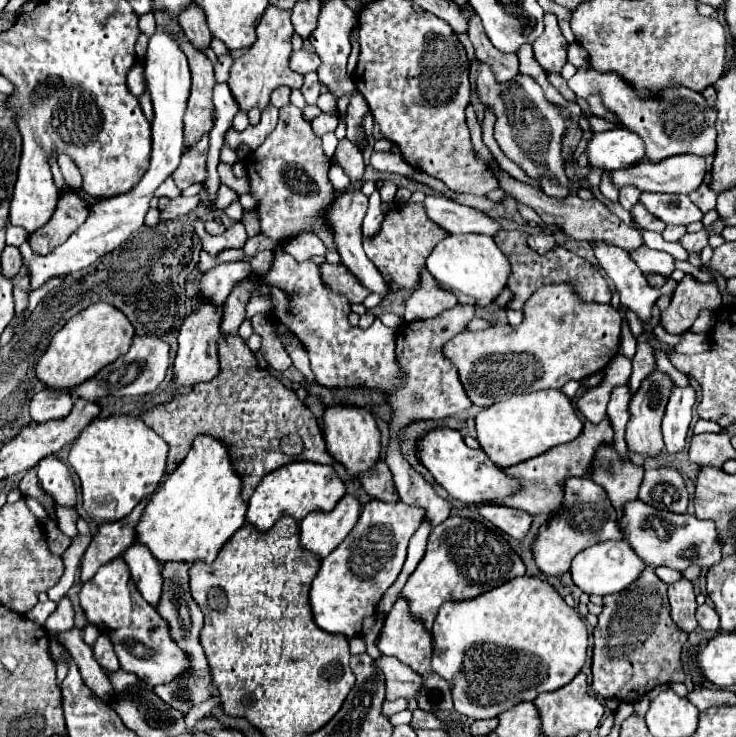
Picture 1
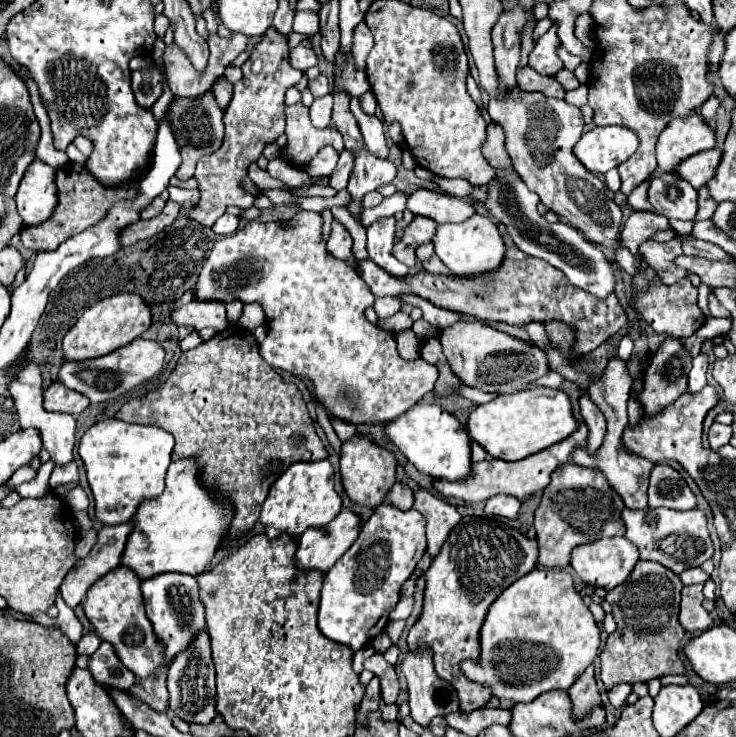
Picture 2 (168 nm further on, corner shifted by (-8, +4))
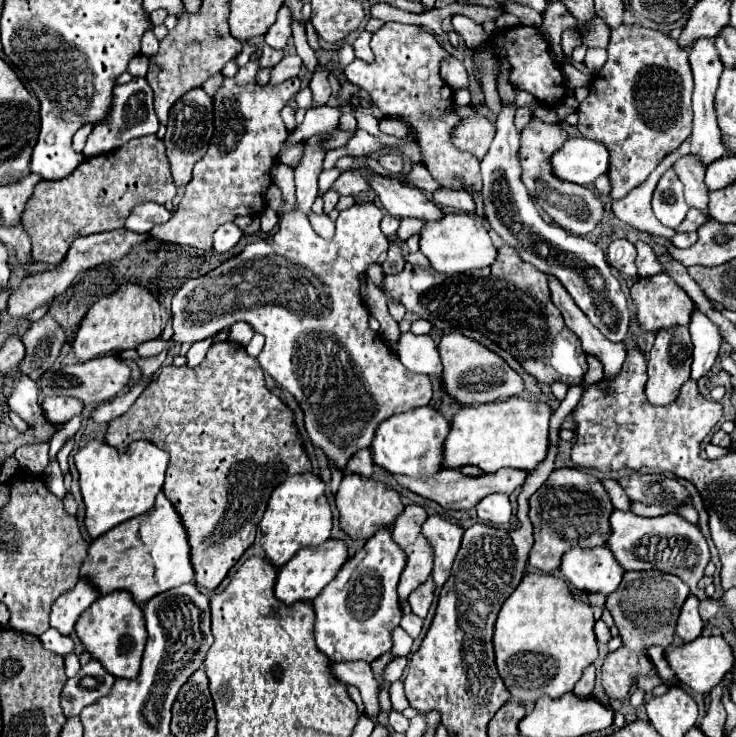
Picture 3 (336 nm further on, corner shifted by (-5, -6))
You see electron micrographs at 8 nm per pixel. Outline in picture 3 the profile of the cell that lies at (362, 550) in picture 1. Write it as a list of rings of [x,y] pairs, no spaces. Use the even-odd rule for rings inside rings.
[[[383,528],[377,536],[365,542],[363,550],[347,560],[341,572],[333,578],[333,584],[311,602],[315,610],[315,642],[331,662],[373,662],[377,656],[391,650],[391,630],[401,622],[397,596],[401,568],[405,568],[405,554],[393,544],[391,532]]]

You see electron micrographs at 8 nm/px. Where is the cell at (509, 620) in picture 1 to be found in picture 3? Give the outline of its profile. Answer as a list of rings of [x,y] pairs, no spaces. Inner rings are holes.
[[[543,572],[525,574],[521,584],[501,606],[493,634],[497,670],[511,698],[529,704],[539,696],[557,698],[571,692],[583,668],[597,658],[593,624],[591,606],[575,600],[561,578]]]

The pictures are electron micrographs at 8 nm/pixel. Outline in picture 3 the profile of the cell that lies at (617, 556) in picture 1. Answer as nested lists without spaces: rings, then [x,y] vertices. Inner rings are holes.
[[[575,546],[563,554],[559,570],[575,588],[585,592],[601,592],[605,596],[617,590],[625,572],[617,560],[613,560],[613,554],[607,546]]]

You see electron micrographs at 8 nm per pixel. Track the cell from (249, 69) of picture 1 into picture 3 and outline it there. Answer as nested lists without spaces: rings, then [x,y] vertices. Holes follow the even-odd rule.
[[[257,60],[247,62],[233,78],[223,78],[223,86],[213,96],[215,106],[215,136],[209,142],[207,154],[195,164],[193,178],[185,186],[183,198],[165,224],[157,224],[151,230],[151,236],[159,240],[161,244],[177,244],[177,246],[193,246],[199,250],[211,250],[213,248],[213,232],[225,224],[233,222],[237,216],[259,216],[265,210],[265,192],[271,184],[271,168],[277,162],[277,154],[281,150],[281,144],[287,140],[287,128],[279,116],[281,108],[289,102],[293,94],[299,92],[299,78],[289,78],[285,84],[273,86],[257,86],[255,74],[259,72]]]

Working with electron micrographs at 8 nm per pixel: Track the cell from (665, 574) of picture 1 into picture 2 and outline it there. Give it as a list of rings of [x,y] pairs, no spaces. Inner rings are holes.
[[[700,567],[687,569],[679,577],[684,585],[704,583],[710,578]]]

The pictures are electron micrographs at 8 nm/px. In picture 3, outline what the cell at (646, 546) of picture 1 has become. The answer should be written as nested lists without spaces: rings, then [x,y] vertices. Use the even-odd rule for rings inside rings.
[[[613,512],[611,536],[609,536],[609,550],[613,552],[615,560],[625,570],[661,570],[679,576],[689,584],[693,594],[699,594],[697,582],[703,578],[703,570],[709,562],[709,546],[699,530],[699,526],[689,524],[677,514],[667,514],[659,518],[641,518],[633,512]]]

